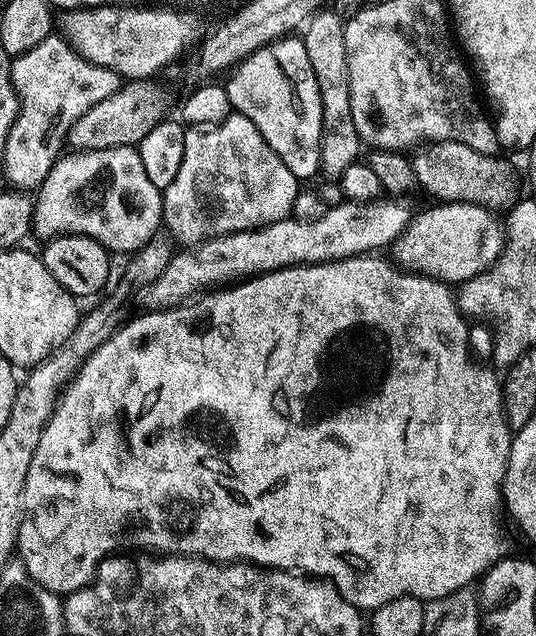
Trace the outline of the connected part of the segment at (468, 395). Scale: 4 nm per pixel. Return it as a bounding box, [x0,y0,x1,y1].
[18,254,514,610]

